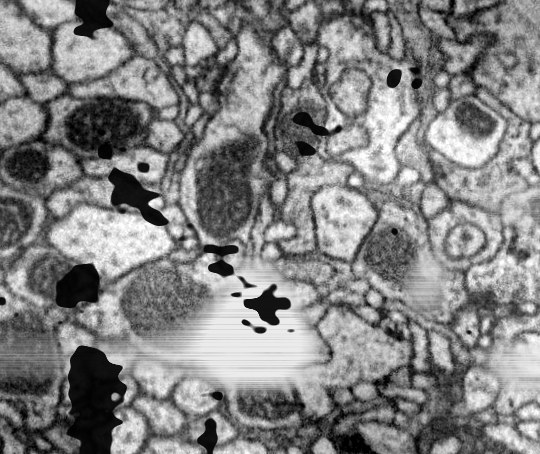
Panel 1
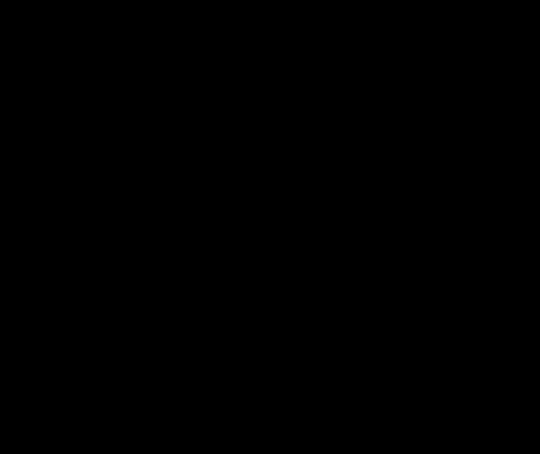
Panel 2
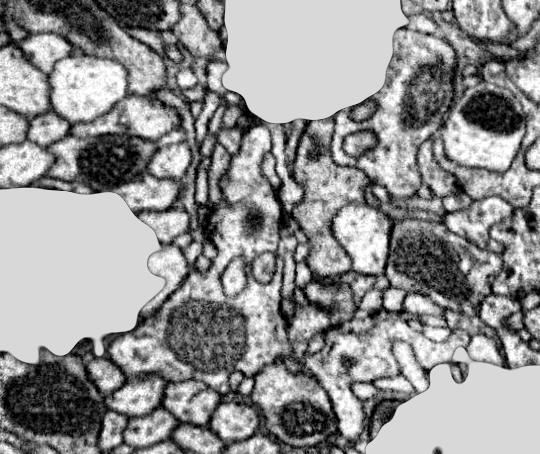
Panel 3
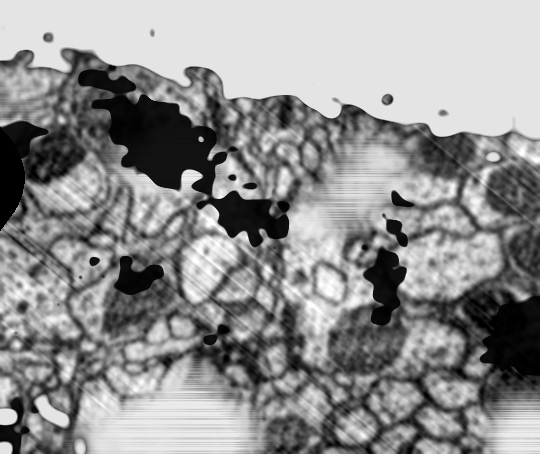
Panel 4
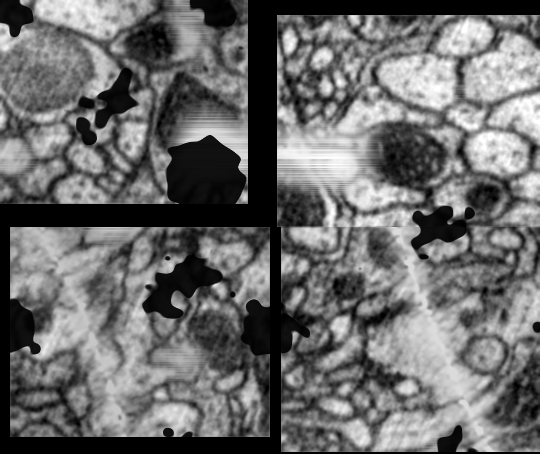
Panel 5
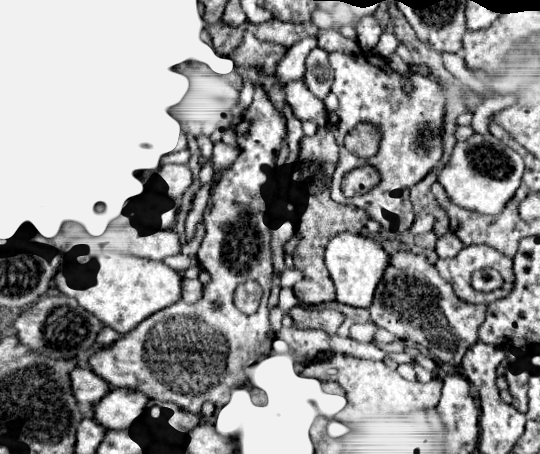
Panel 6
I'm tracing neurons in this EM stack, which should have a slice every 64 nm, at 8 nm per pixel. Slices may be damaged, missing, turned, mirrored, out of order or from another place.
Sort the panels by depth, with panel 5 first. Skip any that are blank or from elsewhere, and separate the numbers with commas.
5, 1, 6, 3, 4

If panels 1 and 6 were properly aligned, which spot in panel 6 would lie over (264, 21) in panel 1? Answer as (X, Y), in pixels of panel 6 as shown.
(279, 66)

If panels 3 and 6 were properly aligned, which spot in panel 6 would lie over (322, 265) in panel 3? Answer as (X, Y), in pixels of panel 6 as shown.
(306, 296)

